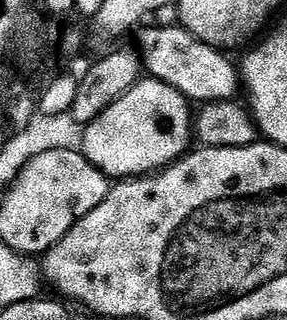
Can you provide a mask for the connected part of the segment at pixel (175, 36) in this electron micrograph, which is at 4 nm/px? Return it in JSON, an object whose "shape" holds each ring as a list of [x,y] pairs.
{"shape":[[[150,28],[141,29],[142,37],[138,44],[142,47],[140,59],[145,71],[151,77],[184,94],[186,99],[199,105],[211,104],[217,100],[234,100],[240,92],[240,72],[226,61],[225,51],[200,42],[187,28]]]}

